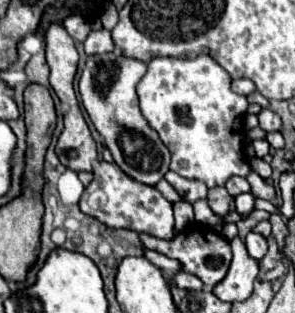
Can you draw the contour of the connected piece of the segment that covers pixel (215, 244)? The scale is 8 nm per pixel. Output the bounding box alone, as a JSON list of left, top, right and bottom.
[141,224,231,286]

